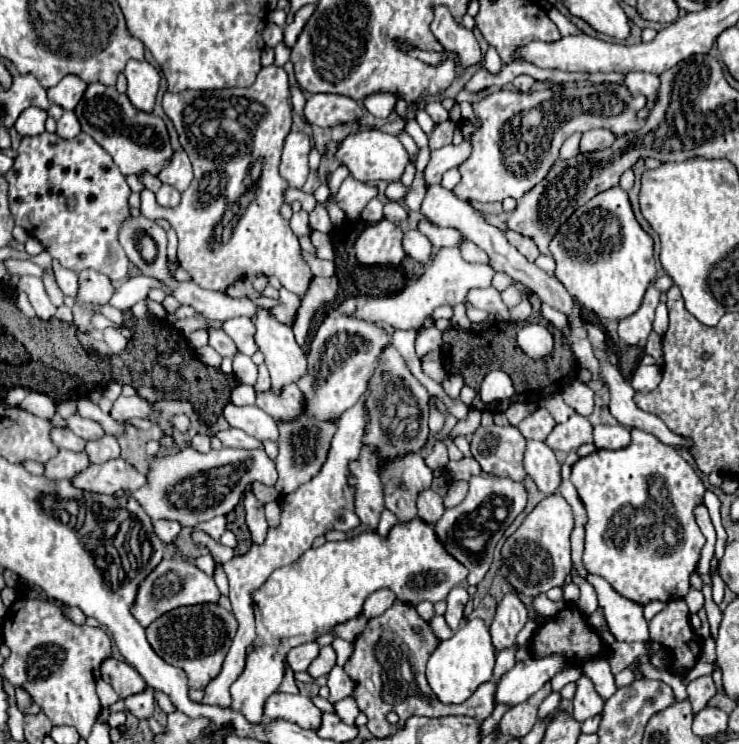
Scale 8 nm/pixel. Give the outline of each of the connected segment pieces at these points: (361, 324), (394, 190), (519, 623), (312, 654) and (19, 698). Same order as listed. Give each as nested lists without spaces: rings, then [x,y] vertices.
[[[328,315],[318,327],[308,353],[308,377],[298,381],[298,387],[308,397],[308,409],[312,409],[312,413],[300,417],[300,421],[280,425],[280,455],[276,461],[278,493],[290,493],[296,485],[310,481],[316,475],[316,469],[324,463],[328,445],[336,433],[336,419],[364,395],[368,381],[378,367],[378,357],[388,345],[390,333],[384,327],[356,317]]]
[[[400,181],[390,183],[390,185],[388,185],[388,189],[386,189],[386,197],[388,197],[388,199],[392,199],[392,201],[404,199],[404,197],[406,197],[406,193],[408,193],[408,187],[406,187],[406,185],[402,185]]]
[[[516,591],[506,593],[498,603],[494,621],[490,625],[490,635],[496,651],[516,645],[516,635],[526,623],[528,623],[526,605],[520,601]]]
[[[318,643],[300,645],[300,647],[292,649],[292,653],[288,655],[288,663],[290,663],[290,667],[292,667],[294,673],[306,671],[308,665],[318,657],[318,653],[320,653],[320,645]]]
[[[16,689],[16,703],[18,703],[18,709],[26,715],[26,713],[40,713],[40,707],[32,701],[32,697],[28,695],[26,689]]]

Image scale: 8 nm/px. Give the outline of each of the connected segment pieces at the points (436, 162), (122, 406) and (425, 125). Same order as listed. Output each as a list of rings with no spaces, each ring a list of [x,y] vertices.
[[[464,139],[460,145],[446,145],[442,149],[432,151],[430,163],[426,167],[426,185],[434,185],[442,181],[442,175],[452,169],[460,167],[472,153],[470,139]]]
[[[120,395],[114,401],[114,409],[112,409],[110,415],[116,421],[124,421],[124,419],[132,419],[132,417],[144,419],[144,417],[154,415],[154,405],[156,403],[150,403],[150,401],[146,401],[146,399],[138,397],[138,395],[136,397],[124,397],[124,395]]]
[[[420,97],[420,99],[418,99],[418,101],[415,102],[415,105],[417,106],[417,109],[416,109],[416,121],[418,122],[418,124],[422,128],[422,130],[430,138],[431,135],[432,135],[432,132],[433,132],[434,122],[431,119],[431,117],[424,110],[419,108],[420,101],[422,101],[425,98],[426,97]]]

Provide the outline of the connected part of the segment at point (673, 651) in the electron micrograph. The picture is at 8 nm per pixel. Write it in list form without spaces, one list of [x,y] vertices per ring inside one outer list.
[[[682,599],[670,601],[668,607],[650,621],[650,639],[670,651],[670,673],[680,679],[686,679],[700,659],[702,641],[690,627],[690,611]]]

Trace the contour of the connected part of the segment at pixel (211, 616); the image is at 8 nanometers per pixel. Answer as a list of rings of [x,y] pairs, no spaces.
[[[216,605],[216,609],[174,609],[160,615],[146,627],[152,649],[166,663],[186,671],[190,689],[204,689],[220,673],[234,633],[236,617],[220,605]]]

